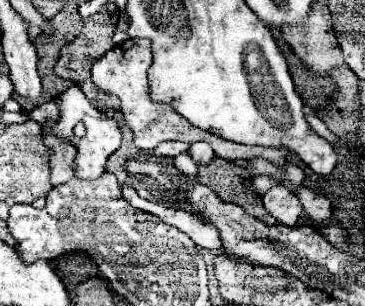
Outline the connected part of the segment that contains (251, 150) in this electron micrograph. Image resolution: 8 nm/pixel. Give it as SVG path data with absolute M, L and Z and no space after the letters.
M127 39L125 43L117 45L115 49L107 51L91 71L91 81L97 85L97 89L119 97L121 101L121 113L127 123L127 127L133 131L133 143L139 149L155 149L163 141L183 141L187 145L195 141L205 141L213 147L215 155L225 159L225 161L237 161L237 159L251 159L251 157L263 157L271 161L277 167L285 167L285 157L279 147L261 147L261 145L239 145L231 141L223 141L221 137L215 137L213 133L201 131L193 127L187 119L179 117L175 113L173 105L159 105L157 101L151 101L149 93L149 67L151 67L151 43L147 39Z

